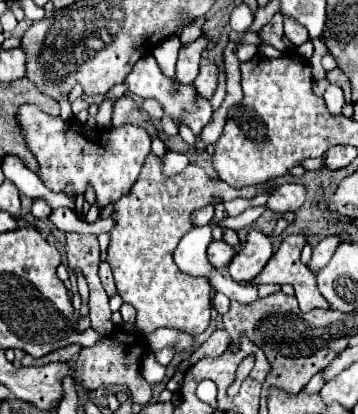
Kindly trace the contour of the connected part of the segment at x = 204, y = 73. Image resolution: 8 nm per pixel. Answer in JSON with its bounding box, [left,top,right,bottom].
[193,63,217,99]

